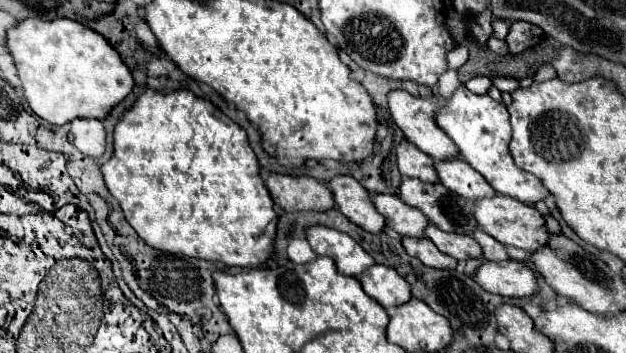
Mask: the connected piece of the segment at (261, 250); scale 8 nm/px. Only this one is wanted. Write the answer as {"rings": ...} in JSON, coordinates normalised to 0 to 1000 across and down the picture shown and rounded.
{"rings":[[[299,252],[289,258],[276,258],[276,263],[251,263],[251,258],[232,258],[216,297],[196,326],[196,337],[187,348],[184,360],[184,428],[181,445],[161,473],[165,501],[168,501],[168,524],[171,535],[181,547],[181,558],[193,575],[193,592],[200,603],[200,620],[209,632],[209,643],[219,654],[219,666],[244,705],[254,711],[267,711],[276,722],[299,722],[299,728],[312,728],[312,734],[331,734],[331,739],[353,739],[366,756],[407,756],[423,745],[433,722],[436,722],[436,683],[439,683],[439,660],[442,660],[442,603],[436,592],[436,564],[414,496],[414,462],[411,445],[404,433],[404,422],[398,416],[395,399],[395,377],[375,348],[369,343],[363,326],[356,326],[334,280],[321,280],[315,269],[308,269]]]}

